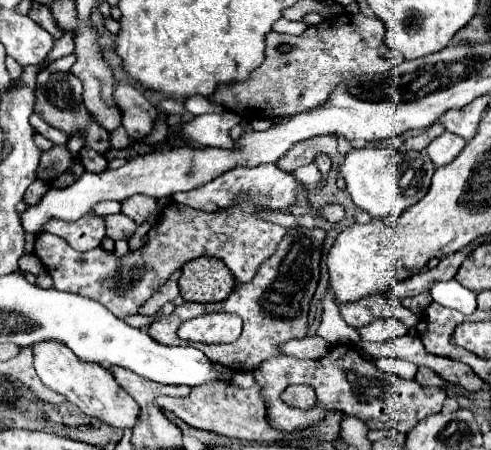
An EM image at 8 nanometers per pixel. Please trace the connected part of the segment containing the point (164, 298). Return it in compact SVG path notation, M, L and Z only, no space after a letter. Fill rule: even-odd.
M166 282L164 286L158 288L158 292L142 306L142 314L156 314L166 302L172 302L174 298L180 296L180 288L176 282Z

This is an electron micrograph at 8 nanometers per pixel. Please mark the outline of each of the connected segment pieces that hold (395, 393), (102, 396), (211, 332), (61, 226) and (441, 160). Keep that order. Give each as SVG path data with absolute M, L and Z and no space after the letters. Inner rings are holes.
M350 344L334 346L320 360L296 360L292 356L278 356L260 364L254 370L256 382L264 386L264 400L268 406L268 420L272 426L294 432L298 428L306 428L324 418L326 410L338 410L344 414L352 414L362 418L370 430L398 430L408 434L420 420L430 414L438 414L446 400L446 392L434 386L420 386L416 380L404 380L392 374L384 374L360 354L358 348ZM290 384L310 384L316 390L318 406L314 410L298 410L290 408L280 400L280 394Z
M44 340L42 344L32 344L28 348L34 352L34 368L42 382L48 388L64 394L84 414L96 416L116 428L132 428L136 424L138 404L134 402L134 398L128 396L122 386L118 386L118 382L106 368L102 368L100 364L78 362L74 352L70 352L66 344L58 344L58 340Z
M208 314L186 320L178 336L188 342L206 342L206 344L220 344L220 342L234 342L242 332L242 320L236 314Z
M86 214L76 222L50 220L50 224L46 224L44 230L56 236L62 236L74 250L80 250L80 252L98 248L102 238L106 236L104 220L96 214Z
M444 132L438 138L434 138L426 150L436 166L444 166L462 152L464 144L466 142L460 136L454 136L452 132Z

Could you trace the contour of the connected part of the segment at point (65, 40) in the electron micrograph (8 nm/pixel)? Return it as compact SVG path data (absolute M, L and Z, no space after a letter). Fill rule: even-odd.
M68 32L62 38L55 40L52 50L43 62L50 64L63 56L71 54L74 51L74 36L76 36L74 32Z

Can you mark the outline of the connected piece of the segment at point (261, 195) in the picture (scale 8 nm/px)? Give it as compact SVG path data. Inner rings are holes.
M258 164L256 168L232 168L230 172L224 172L222 176L216 176L208 184L202 184L194 190L188 192L176 192L174 202L190 206L194 210L204 210L204 212L214 212L218 208L226 208L238 200L238 196L244 196L246 200L254 204L262 204L268 208L288 208L294 206L294 190L296 190L296 178L288 172L282 172L276 164Z

